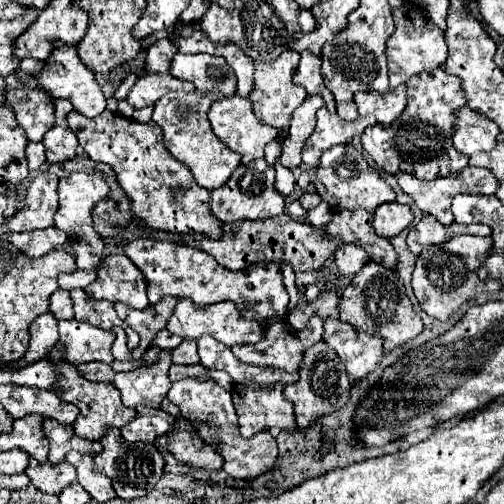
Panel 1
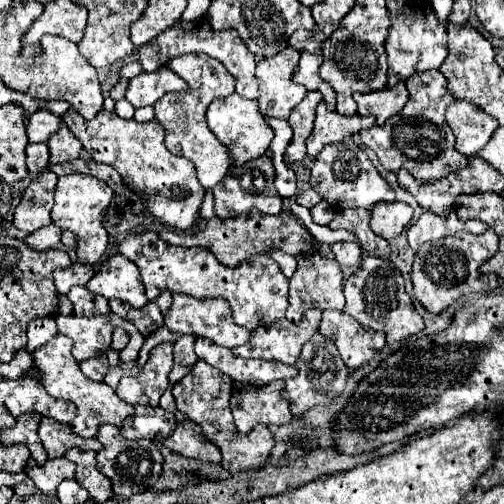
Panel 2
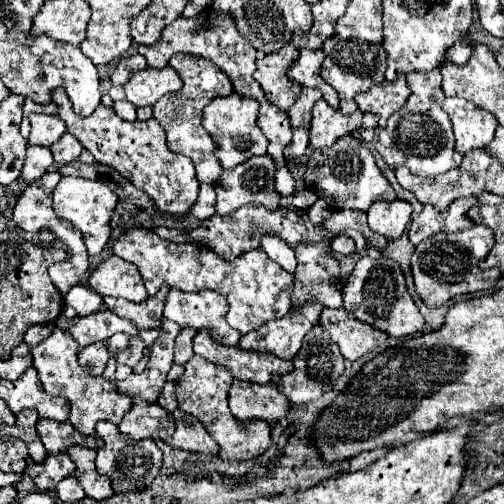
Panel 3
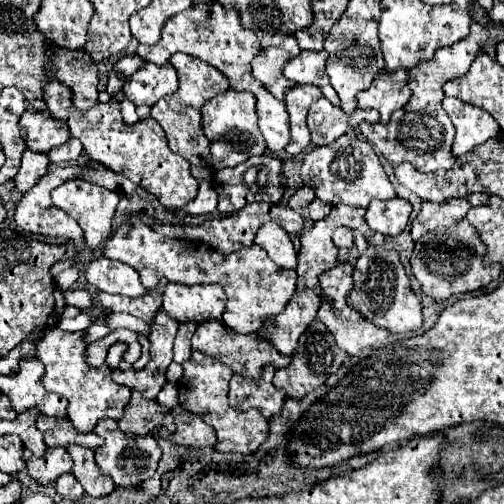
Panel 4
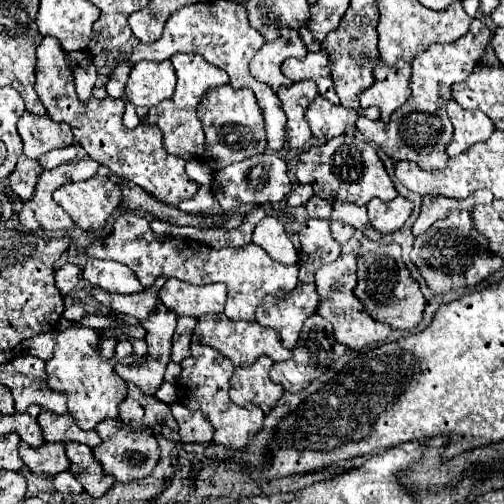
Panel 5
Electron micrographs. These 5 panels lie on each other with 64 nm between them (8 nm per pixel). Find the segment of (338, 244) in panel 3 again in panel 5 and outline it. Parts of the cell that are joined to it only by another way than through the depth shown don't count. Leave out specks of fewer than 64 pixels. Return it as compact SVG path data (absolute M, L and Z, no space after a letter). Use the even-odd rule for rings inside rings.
M332 222L330 224L330 230L332 230L332 238L336 240L336 242L348 242L350 240L350 236L354 234L354 228L352 226L348 226L348 224L342 224L342 222Z

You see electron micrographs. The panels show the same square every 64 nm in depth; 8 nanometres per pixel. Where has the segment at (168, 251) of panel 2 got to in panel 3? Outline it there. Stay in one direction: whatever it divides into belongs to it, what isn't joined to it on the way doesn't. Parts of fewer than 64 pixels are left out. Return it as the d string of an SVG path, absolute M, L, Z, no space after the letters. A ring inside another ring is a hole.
M130 228L128 232L120 234L112 246L112 254L134 264L144 280L148 294L158 292L160 286L180 288L186 292L204 290L208 288L208 264L216 258L214 252L190 252L190 250L208 250L196 242L170 242L156 236L152 230L146 228ZM261 248L242 254L236 262L230 262L230 264L224 262L220 270L224 270L220 274L224 278L220 282L216 282L216 284L222 284L216 288L216 292L226 296L228 306L230 306L228 324L232 328L236 328L240 334L248 334L248 332L260 328L262 324L266 324L268 320L276 320L290 310L294 274L286 272L276 262L270 262L270 258ZM242 290L254 290L254 292L242 292Z

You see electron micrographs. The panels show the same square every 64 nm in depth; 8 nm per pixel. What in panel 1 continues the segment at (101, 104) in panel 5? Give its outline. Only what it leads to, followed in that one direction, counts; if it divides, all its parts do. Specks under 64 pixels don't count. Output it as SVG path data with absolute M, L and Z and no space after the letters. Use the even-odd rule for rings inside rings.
M76 110L68 116L68 126L76 134L86 154L114 168L120 186L132 200L132 210L140 222L154 230L176 234L220 236L220 222L210 212L210 192L200 188L186 164L176 160L162 144L162 128L156 122L140 124L104 110L96 118L84 118Z

